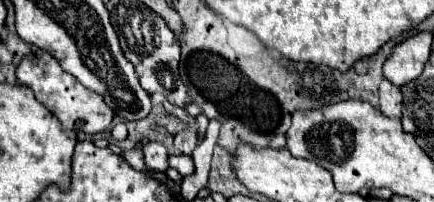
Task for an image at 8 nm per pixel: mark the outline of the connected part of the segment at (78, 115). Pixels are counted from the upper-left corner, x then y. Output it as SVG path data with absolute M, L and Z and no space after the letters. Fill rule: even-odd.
M33 49L31 55L27 55L21 61L21 65L17 67L17 79L21 85L29 87L35 93L35 99L43 107L47 107L63 123L65 129L83 131L89 135L103 133L115 117L113 109L101 99L101 95L97 95L95 91L89 91L85 85L81 85L77 79L73 79L73 75L63 71L61 65L57 63L57 59L53 59L53 55L49 55L47 51Z

